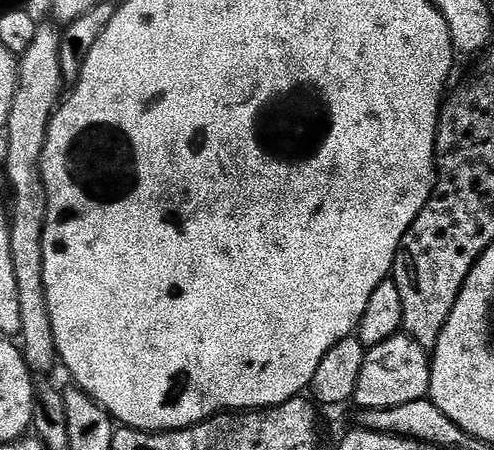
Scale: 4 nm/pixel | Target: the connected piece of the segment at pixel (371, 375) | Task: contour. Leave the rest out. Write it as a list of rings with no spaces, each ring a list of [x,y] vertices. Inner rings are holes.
[[[405,333],[376,344],[366,351],[364,368],[360,368],[360,380],[356,384],[352,402],[363,410],[400,408],[400,404],[412,404],[427,397],[430,392],[430,358],[420,344],[416,344]]]

